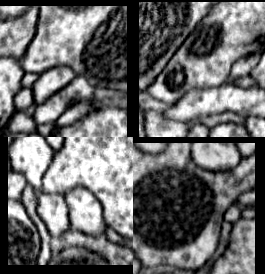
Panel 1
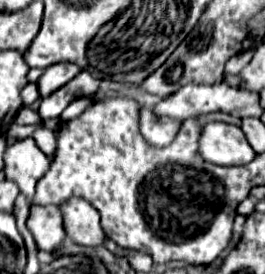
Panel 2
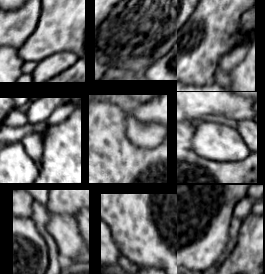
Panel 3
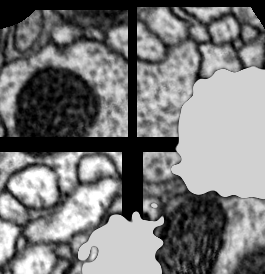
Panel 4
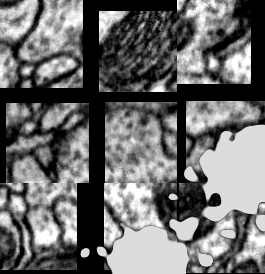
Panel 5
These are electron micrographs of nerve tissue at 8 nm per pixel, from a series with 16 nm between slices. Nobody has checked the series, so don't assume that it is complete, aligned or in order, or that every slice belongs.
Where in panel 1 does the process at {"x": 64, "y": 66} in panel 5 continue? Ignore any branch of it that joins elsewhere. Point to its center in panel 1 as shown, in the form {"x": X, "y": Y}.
{"x": 52, "y": 80}

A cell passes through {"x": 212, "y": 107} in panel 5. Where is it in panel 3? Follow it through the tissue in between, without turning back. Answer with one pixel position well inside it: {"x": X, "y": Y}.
{"x": 183, "y": 104}

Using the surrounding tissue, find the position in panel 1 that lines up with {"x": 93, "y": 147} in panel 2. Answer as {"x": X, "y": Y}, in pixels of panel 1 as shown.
{"x": 98, "y": 139}

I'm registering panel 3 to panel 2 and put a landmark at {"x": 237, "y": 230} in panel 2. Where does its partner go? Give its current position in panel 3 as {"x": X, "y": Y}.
{"x": 231, "y": 236}

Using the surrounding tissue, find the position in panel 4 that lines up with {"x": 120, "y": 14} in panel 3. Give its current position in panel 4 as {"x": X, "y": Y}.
{"x": 212, "y": 237}

